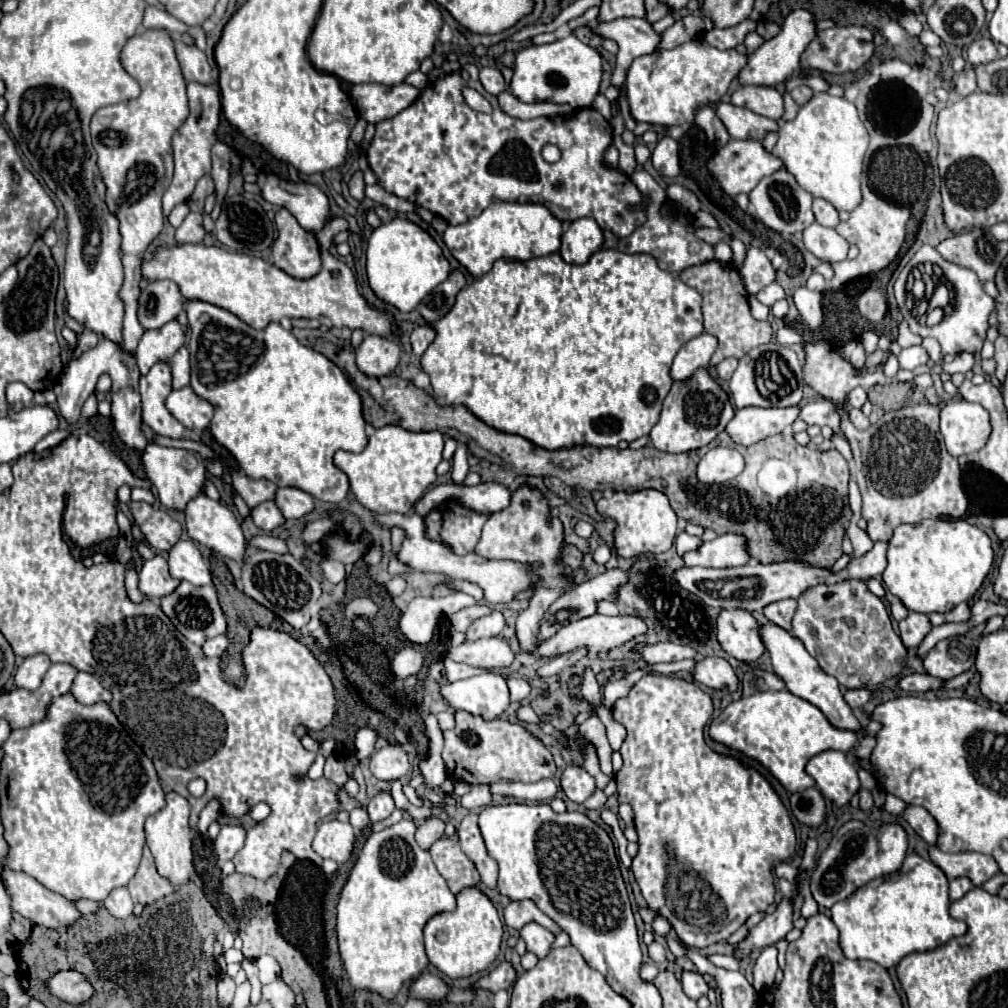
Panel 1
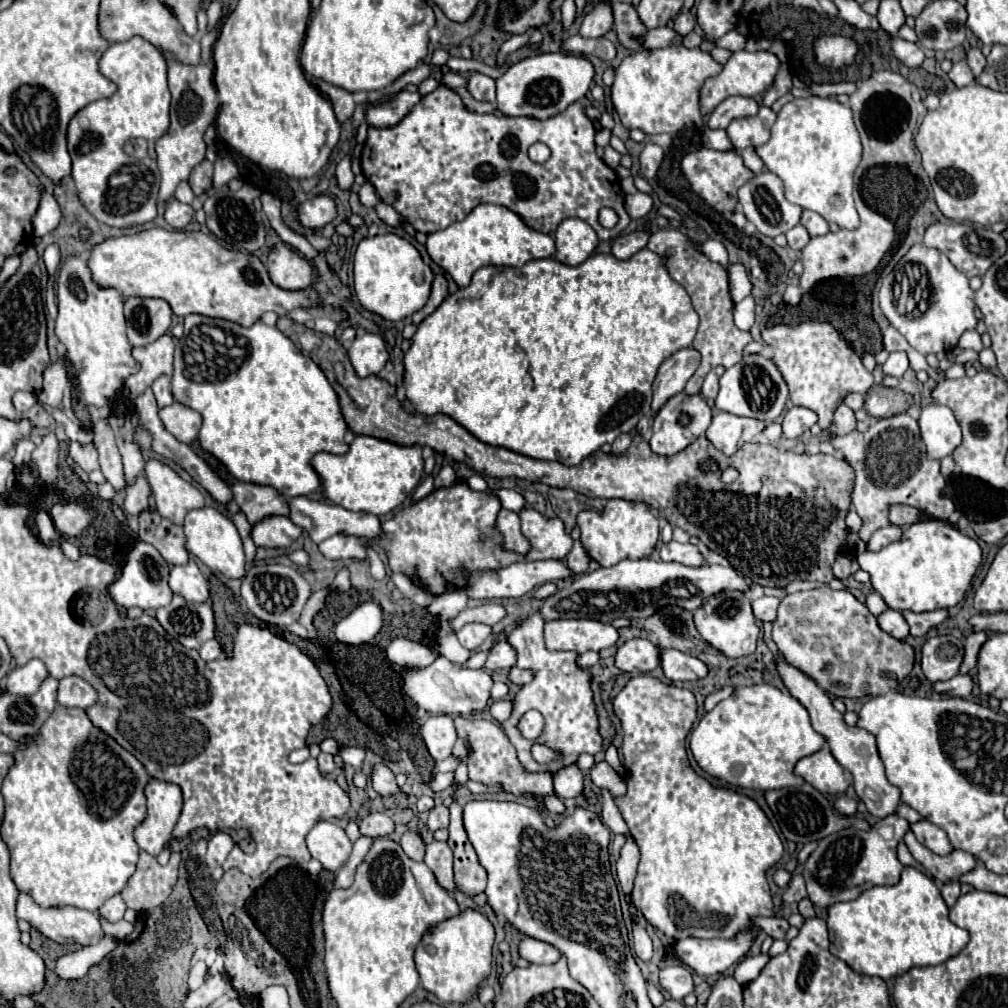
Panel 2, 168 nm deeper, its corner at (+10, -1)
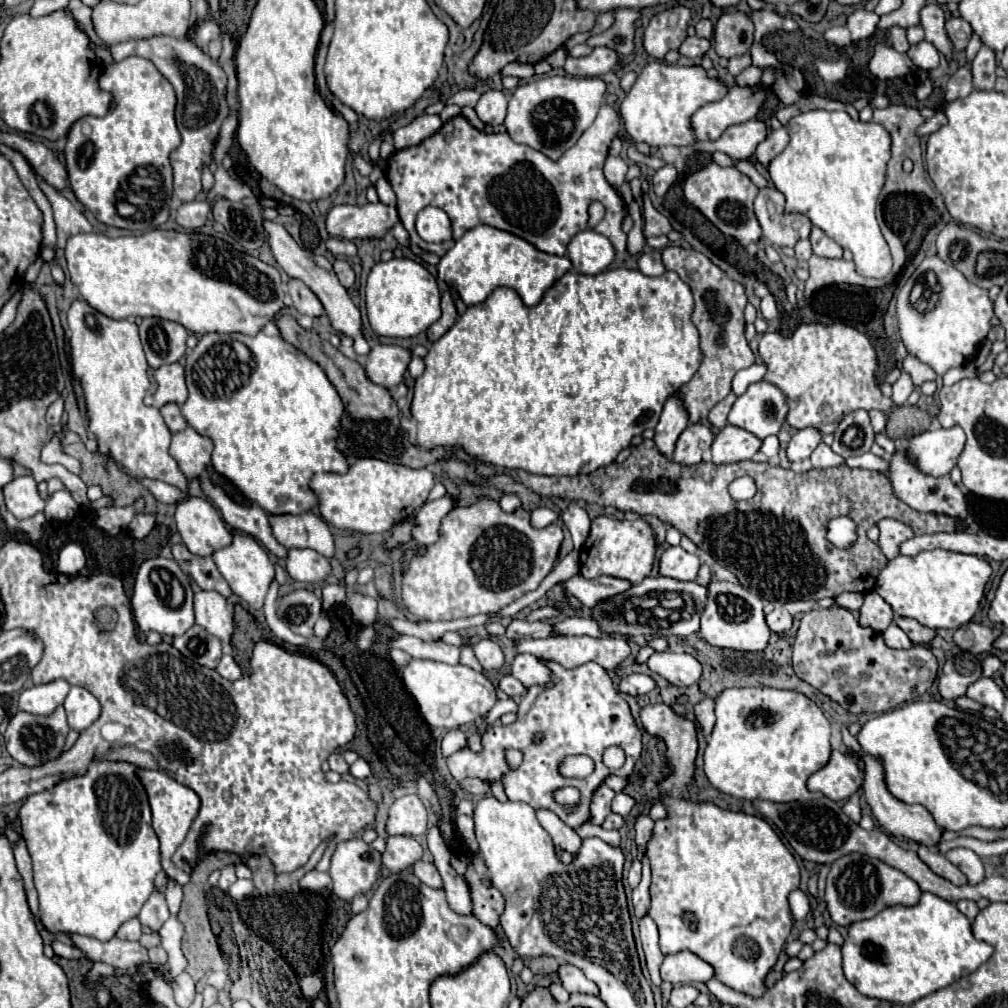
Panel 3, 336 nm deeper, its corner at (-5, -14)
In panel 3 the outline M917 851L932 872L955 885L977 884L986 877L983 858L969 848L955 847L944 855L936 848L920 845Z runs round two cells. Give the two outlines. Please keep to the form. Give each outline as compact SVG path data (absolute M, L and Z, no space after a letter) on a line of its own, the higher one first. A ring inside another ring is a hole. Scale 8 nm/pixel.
M920 845L917 848L918 856L929 866L930 870L942 878L946 878L955 885L968 884L968 879L957 866L951 864L944 854L941 854L936 848L931 849L928 846Z
M955 847L944 855L951 864L954 864L967 876L968 884L977 884L986 877L983 858L969 848Z

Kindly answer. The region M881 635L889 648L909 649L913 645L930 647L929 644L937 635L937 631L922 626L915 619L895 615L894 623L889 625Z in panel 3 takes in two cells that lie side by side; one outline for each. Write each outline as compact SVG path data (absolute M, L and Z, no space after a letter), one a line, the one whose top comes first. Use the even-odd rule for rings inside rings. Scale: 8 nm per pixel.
M895 615L894 623L902 628L903 632L909 636L914 645L930 647L929 644L931 644L931 641L935 638L935 635L937 635L935 629L922 626L915 619Z
M896 623L889 625L881 635L883 635L885 644L887 644L889 648L909 649L914 645L909 636L907 636L907 634L903 632L902 628L897 626Z

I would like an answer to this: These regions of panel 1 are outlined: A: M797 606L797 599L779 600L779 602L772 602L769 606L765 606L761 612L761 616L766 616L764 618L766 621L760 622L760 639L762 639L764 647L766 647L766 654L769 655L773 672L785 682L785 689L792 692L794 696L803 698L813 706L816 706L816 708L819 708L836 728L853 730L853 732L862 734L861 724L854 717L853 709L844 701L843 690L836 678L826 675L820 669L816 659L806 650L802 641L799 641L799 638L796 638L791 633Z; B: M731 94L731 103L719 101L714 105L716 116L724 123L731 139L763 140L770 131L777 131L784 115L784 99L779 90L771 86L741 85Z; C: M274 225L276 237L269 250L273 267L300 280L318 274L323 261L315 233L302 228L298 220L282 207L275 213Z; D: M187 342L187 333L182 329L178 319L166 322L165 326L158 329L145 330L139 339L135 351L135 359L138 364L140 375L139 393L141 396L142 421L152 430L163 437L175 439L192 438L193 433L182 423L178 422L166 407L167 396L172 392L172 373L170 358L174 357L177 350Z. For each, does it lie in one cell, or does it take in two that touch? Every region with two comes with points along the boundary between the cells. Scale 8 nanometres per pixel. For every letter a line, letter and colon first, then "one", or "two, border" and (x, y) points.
A: two, border (766, 621), (769, 620), (790, 632)
B: two, border (730, 103), (747, 107), (760, 116), (770, 117), (779, 122)
C: one
D: two, border (168, 361), (157, 361), (141, 375)

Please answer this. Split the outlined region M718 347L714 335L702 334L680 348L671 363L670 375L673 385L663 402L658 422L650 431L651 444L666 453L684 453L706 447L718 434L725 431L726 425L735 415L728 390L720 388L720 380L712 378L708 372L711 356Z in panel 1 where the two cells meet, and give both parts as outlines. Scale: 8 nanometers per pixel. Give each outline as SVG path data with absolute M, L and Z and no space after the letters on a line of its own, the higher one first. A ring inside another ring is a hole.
M702 331L700 336L686 342L671 363L670 375L673 381L685 381L697 369L708 367L717 347L718 339L706 331Z
M708 367L697 369L685 381L673 381L670 393L663 402L658 422L650 431L651 444L666 453L684 453L706 447L718 434L725 431L726 425L735 415L728 390L720 388L720 380L712 378Z

